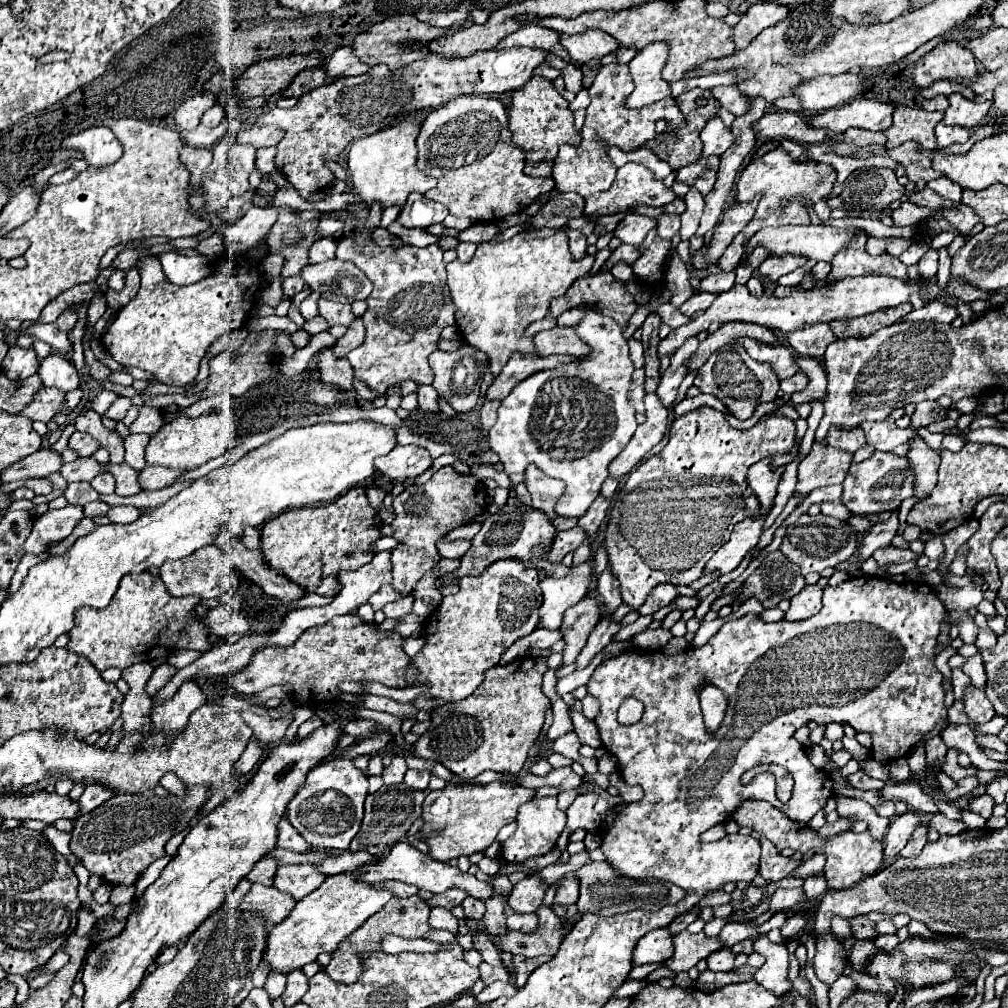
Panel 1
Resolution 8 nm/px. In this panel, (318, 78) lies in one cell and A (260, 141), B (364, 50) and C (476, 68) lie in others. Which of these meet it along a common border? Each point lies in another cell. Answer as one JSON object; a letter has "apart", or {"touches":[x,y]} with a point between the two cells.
{"A":"apart","B":"apart","C":{"touches":[317,87]}}

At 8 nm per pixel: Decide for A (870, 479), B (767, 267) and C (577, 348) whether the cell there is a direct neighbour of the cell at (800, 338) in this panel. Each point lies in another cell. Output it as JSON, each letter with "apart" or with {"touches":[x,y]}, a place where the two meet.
{"A":"apart","B":"apart","C":"apart"}

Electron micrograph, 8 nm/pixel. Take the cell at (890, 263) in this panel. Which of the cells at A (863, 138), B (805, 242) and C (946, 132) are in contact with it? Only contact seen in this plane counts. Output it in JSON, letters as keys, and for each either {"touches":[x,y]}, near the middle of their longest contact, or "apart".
{"A":"apart","B":{"touches":[846,246]},"C":"apart"}

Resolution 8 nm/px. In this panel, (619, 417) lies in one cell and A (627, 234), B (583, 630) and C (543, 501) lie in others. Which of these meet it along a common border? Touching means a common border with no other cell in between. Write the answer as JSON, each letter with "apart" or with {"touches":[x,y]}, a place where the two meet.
{"A":"apart","B":"apart","C":{"touches":[551,476]}}

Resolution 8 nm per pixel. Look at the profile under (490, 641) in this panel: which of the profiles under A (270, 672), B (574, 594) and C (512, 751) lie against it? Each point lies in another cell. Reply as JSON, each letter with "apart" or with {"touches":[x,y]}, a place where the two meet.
{"A":{"touches":[406,672]},"B":{"touches":[541,602]},"C":{"touches":[470,694]}}

